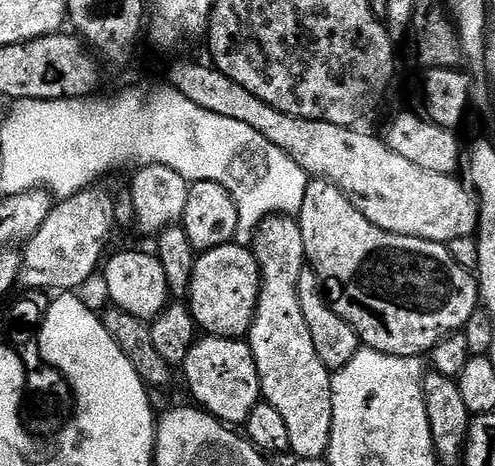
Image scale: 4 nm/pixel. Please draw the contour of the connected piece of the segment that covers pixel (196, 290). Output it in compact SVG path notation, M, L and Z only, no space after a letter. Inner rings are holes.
M238 242L222 244L195 257L189 293L189 307L196 325L204 333L220 331L219 320L231 320L239 312L239 299L243 296L243 283L259 280L259 263L250 247Z

